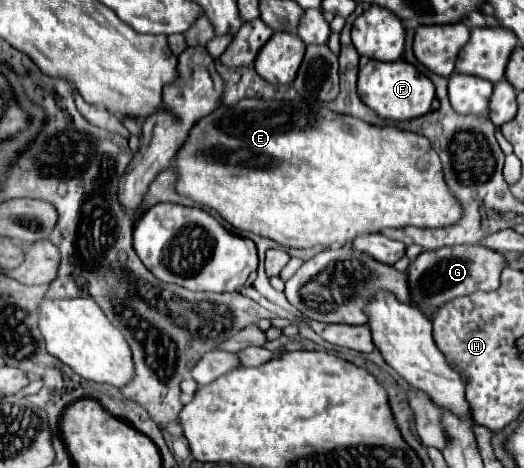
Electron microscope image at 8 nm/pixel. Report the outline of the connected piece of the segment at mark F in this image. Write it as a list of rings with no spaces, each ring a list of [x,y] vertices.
[[[369,59],[365,67],[359,69],[359,97],[367,103],[377,115],[393,121],[407,121],[425,115],[431,109],[431,101],[435,99],[435,85],[411,63],[407,61],[373,61]]]

